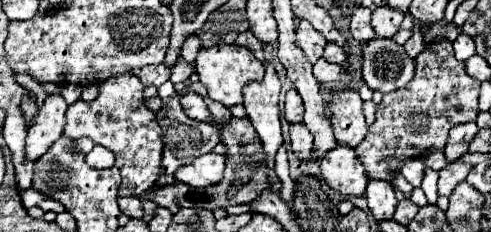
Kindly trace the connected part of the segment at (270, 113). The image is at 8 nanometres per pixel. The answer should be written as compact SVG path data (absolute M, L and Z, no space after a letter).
M270 63L264 65L266 65L264 79L260 83L250 83L248 87L244 87L244 107L266 153L268 179L272 181L270 189L280 193L282 183L274 169L274 155L284 143L280 133L280 107L278 107L280 79Z

